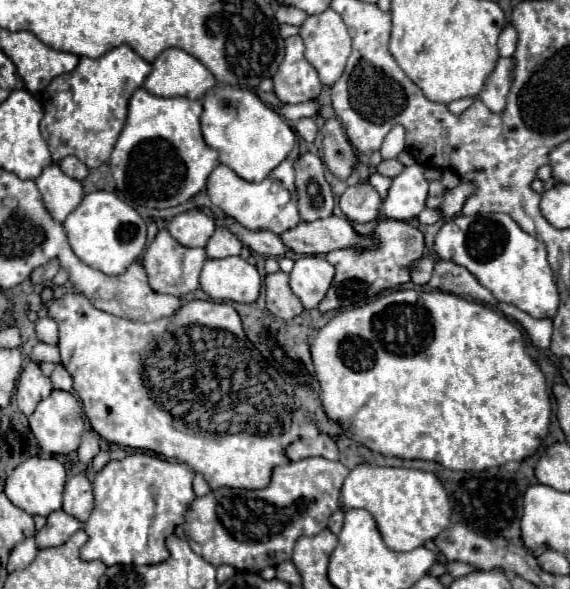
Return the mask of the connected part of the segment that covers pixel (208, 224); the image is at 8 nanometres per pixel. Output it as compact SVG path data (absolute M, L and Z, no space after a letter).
M186 212L174 216L168 224L168 230L182 246L204 246L214 234L216 224L206 214L202 216L198 212Z

